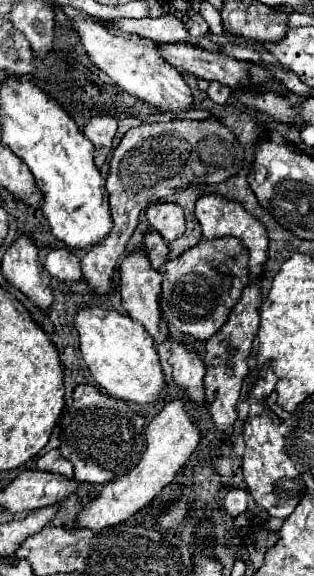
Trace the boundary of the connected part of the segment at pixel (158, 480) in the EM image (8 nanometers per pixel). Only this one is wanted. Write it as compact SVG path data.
M175 399L175 401L165 403L163 409L153 417L153 421L145 429L147 449L145 449L141 461L137 463L137 467L133 467L123 477L109 481L99 491L99 495L81 509L81 513L75 519L77 527L99 533L105 527L119 525L119 523L125 523L127 519L131 519L137 511L147 507L161 493L163 487L167 487L173 481L177 471L189 461L191 453L199 445L199 437L201 437L201 431L197 427L197 423L193 421L193 417L187 413L185 401Z

